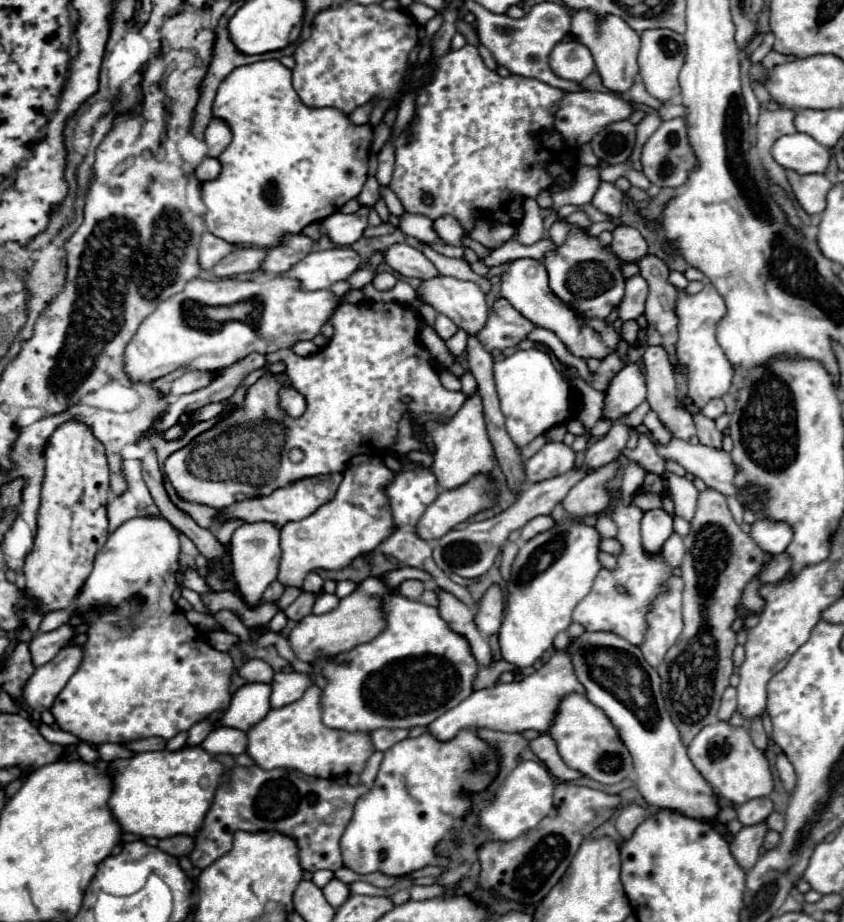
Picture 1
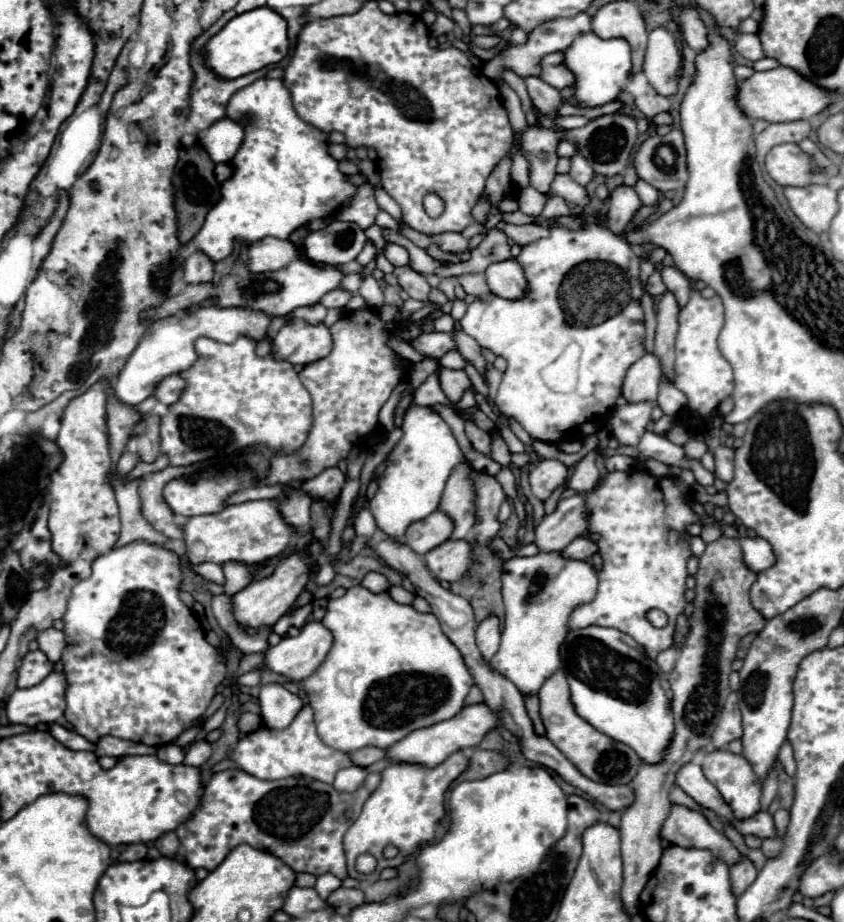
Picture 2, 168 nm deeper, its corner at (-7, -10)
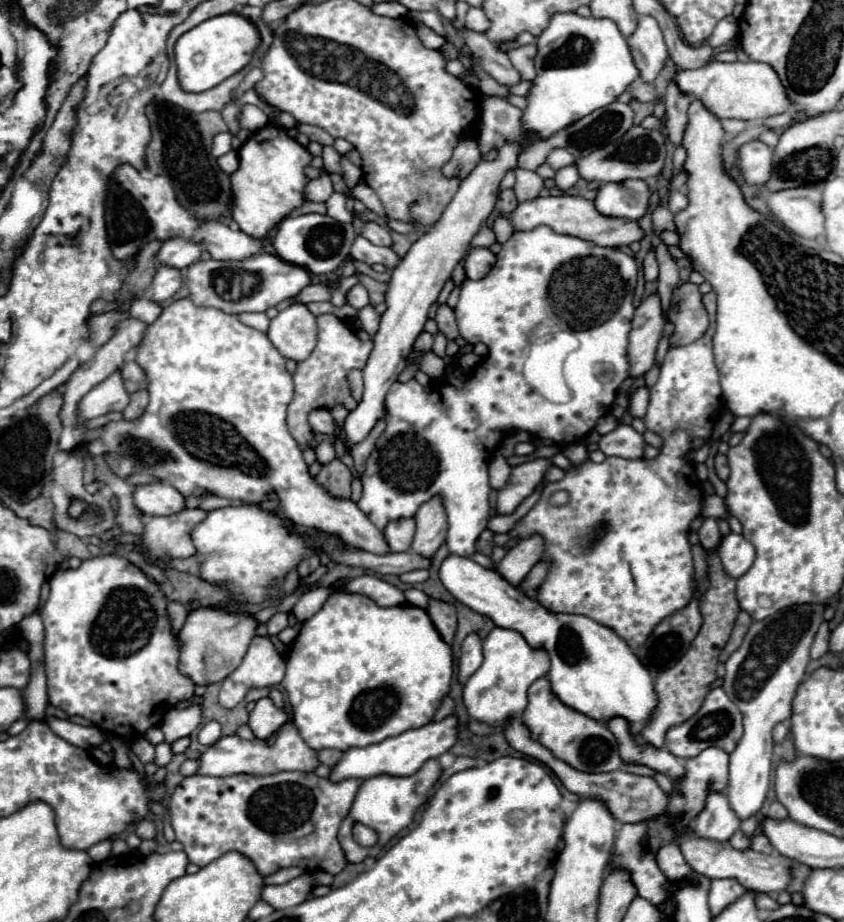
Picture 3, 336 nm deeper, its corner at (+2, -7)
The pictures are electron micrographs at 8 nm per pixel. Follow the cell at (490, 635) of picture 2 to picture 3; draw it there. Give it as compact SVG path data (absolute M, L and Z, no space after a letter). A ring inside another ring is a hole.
M469 633L461 645L459 659L459 681L465 683L483 663L483 641L477 633Z

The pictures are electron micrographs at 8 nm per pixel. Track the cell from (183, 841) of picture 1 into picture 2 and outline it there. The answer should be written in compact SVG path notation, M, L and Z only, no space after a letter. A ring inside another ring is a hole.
M166 832L166 834L162 834L160 838L154 840L154 846L156 846L164 856L174 856L174 854L178 852L180 842L178 842L178 838L176 838L174 832Z

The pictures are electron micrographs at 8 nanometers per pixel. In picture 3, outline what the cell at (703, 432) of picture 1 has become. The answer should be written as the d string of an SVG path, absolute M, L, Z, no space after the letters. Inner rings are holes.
M717 453L717 455L715 455L715 473L719 475L719 479L721 479L721 481L727 481L727 477L729 477L727 457L725 457L725 455L721 455L721 453Z

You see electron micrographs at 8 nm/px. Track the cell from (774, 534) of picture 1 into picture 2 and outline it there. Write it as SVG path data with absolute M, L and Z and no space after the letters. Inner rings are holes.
M740 538L742 546L742 560L752 572L762 572L772 566L772 548L764 538Z

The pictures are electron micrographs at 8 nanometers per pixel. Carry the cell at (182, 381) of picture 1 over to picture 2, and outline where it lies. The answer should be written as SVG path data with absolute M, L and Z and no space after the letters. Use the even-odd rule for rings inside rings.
M172 374L172 376L166 376L162 378L156 388L154 388L154 398L162 404L174 404L178 398L180 398L180 392L184 390L184 380L178 376L178 374Z

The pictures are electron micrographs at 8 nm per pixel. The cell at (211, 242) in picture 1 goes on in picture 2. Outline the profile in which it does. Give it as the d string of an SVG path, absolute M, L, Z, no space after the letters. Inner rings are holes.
M200 252L190 254L184 262L184 282L186 284L202 284L202 282L210 282L214 276L214 264L212 260L204 260L204 256L200 256Z

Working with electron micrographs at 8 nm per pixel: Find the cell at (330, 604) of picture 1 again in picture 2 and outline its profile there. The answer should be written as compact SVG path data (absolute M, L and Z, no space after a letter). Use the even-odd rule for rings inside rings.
M352 586L340 598L330 598L322 624L332 632L334 642L318 670L300 684L314 710L314 724L320 740L340 752L366 746L388 748L410 730L424 728L456 716L474 684L458 648L444 636L440 622L432 614L422 614L412 606L396 604L386 592L374 594L364 586Z

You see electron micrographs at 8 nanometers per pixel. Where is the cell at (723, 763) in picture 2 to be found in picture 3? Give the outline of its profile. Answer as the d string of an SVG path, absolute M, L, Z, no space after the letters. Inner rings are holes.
M709 793L703 813L699 813L699 817L695 819L695 833L699 837L727 841L739 829L739 825L739 817L735 817L735 813L731 813L731 807L727 805L727 795Z

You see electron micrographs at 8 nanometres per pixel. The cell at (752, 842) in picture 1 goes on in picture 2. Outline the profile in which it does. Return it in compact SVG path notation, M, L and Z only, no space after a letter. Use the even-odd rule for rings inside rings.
M744 858L744 864L736 864L736 868L730 868L732 894L740 896L752 884L752 880L756 880L756 876L758 876L758 870L748 858Z

